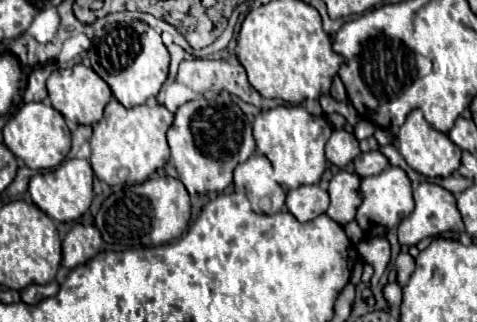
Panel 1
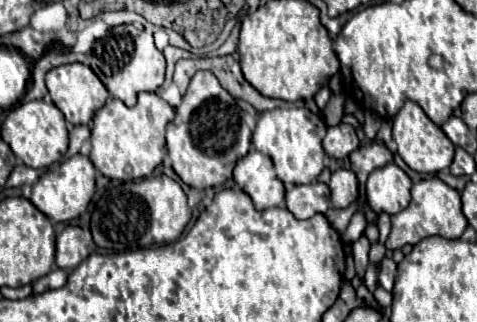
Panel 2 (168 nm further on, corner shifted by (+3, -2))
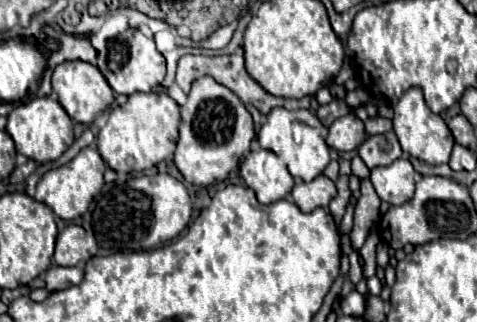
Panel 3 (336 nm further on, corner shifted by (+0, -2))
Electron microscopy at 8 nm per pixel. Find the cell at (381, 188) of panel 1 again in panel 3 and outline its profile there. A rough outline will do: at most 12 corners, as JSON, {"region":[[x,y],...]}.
{"region":[[398,158],[372,168],[380,200],[404,204],[414,194],[414,168]]}

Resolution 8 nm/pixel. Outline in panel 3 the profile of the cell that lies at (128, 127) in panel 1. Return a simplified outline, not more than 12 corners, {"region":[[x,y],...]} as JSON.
{"region":[[136,92],[110,110],[98,152],[116,172],[174,154],[180,106]]}

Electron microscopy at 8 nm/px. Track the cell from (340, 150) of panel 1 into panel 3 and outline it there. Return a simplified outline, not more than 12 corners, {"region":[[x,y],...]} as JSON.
{"region":[[348,114],[334,120],[326,142],[354,150],[366,138],[364,122]]}

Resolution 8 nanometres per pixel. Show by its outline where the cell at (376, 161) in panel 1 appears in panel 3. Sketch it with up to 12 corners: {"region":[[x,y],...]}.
{"region":[[394,132],[368,136],[358,152],[368,168],[402,156]]}

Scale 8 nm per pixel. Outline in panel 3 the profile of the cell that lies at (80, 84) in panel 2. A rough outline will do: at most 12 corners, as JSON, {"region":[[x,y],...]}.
{"region":[[56,66],[52,88],[68,116],[92,124],[114,102],[100,70]]}

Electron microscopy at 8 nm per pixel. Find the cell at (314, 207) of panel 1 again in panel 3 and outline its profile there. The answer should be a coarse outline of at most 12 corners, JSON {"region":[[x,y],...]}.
{"region":[[324,174],[298,182],[292,198],[304,212],[326,208],[336,184]]}

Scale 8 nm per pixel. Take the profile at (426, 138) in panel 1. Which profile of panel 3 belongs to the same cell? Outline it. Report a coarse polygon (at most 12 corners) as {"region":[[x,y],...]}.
{"region":[[420,88],[394,104],[404,152],[446,164],[452,132]]}

